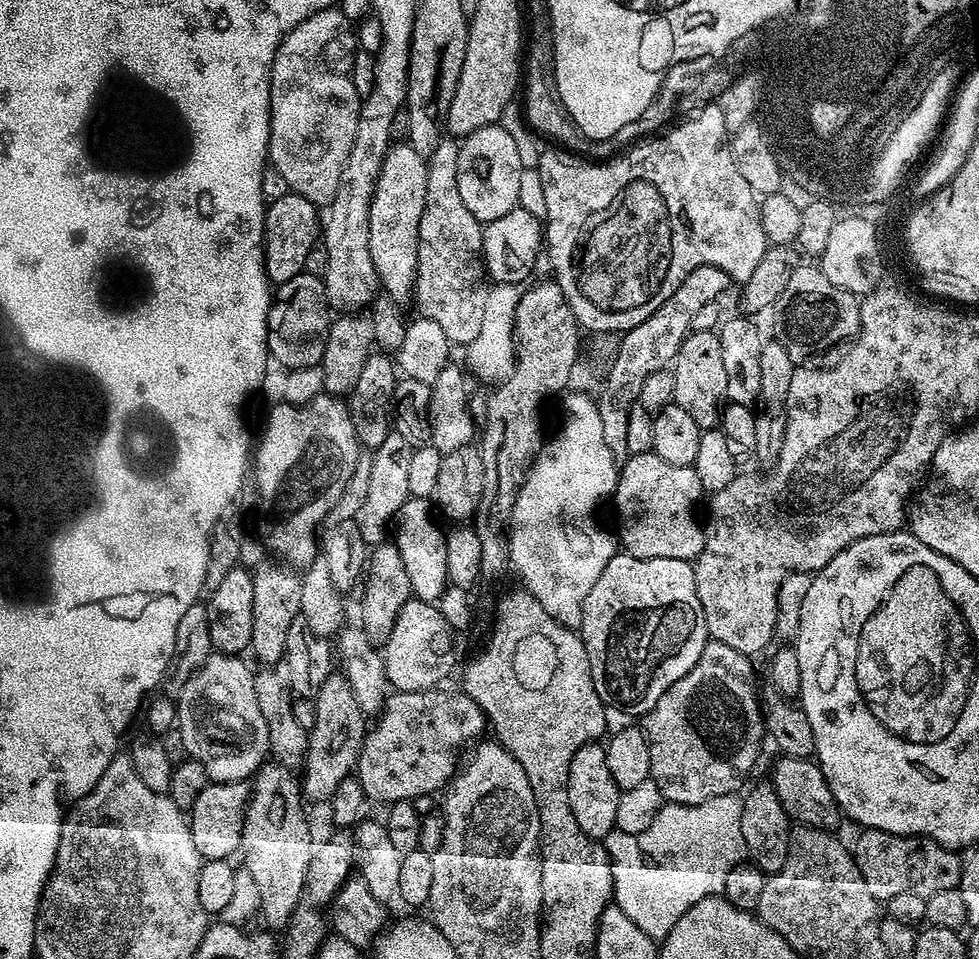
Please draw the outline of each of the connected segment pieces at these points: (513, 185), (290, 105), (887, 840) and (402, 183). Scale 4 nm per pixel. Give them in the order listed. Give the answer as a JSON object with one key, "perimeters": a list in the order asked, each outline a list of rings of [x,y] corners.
{"perimeters":[[[[495,123],[463,137],[459,150],[456,181],[466,210],[470,210],[470,214],[481,222],[510,214],[510,210],[521,203],[520,183],[526,176],[522,158],[518,158],[518,146],[514,146],[514,138],[510,138],[499,123]]],[[[339,7],[327,8],[294,26],[278,46],[272,63],[270,102],[272,137],[268,139],[268,158],[271,167],[285,178],[291,191],[297,192],[311,204],[331,204],[340,185],[354,134],[358,134],[362,96],[352,81],[352,60],[358,51],[356,28],[353,21],[343,16]]],[[[869,828],[859,833],[854,855],[856,865],[878,902],[887,902],[894,894],[918,894],[928,897],[938,890],[950,890],[960,883],[962,860],[953,849],[943,848],[927,836],[899,836]]],[[[407,142],[391,145],[382,162],[374,198],[370,202],[368,229],[370,230],[370,258],[374,258],[374,270],[380,276],[383,295],[390,297],[396,305],[404,306],[414,296],[416,286],[416,267],[418,266],[418,242],[420,241],[420,223],[426,206],[426,186],[428,185],[428,162],[411,148]]]]}

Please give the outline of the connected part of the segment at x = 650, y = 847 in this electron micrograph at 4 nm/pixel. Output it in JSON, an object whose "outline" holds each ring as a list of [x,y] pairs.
{"outline":[[[739,795],[713,796],[701,804],[665,803],[660,813],[650,822],[642,834],[631,836],[615,830],[604,837],[602,843],[608,857],[612,859],[612,877],[614,878],[614,904],[638,926],[650,939],[663,941],[670,930],[702,898],[719,896],[726,886],[726,874],[736,864],[745,859],[746,853],[742,838],[742,800]]]}

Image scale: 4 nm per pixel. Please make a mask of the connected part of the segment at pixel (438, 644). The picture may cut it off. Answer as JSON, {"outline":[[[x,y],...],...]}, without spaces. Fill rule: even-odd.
{"outline":[[[410,598],[401,608],[394,628],[382,645],[388,683],[397,692],[417,692],[437,687],[452,668],[454,630],[442,618],[439,607],[426,600]]]}

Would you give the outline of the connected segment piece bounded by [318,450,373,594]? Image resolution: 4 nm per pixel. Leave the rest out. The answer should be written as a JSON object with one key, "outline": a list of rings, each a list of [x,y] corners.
{"outline":[[[362,450],[357,453],[355,468],[346,486],[343,487],[342,494],[324,516],[318,530],[318,550],[322,563],[327,568],[336,591],[341,594],[346,594],[346,591],[352,589],[355,583],[356,585],[359,583],[368,556],[368,546],[364,544],[366,538],[360,528],[359,516],[362,505],[366,502],[367,487],[370,486],[372,462],[371,451]]]}

